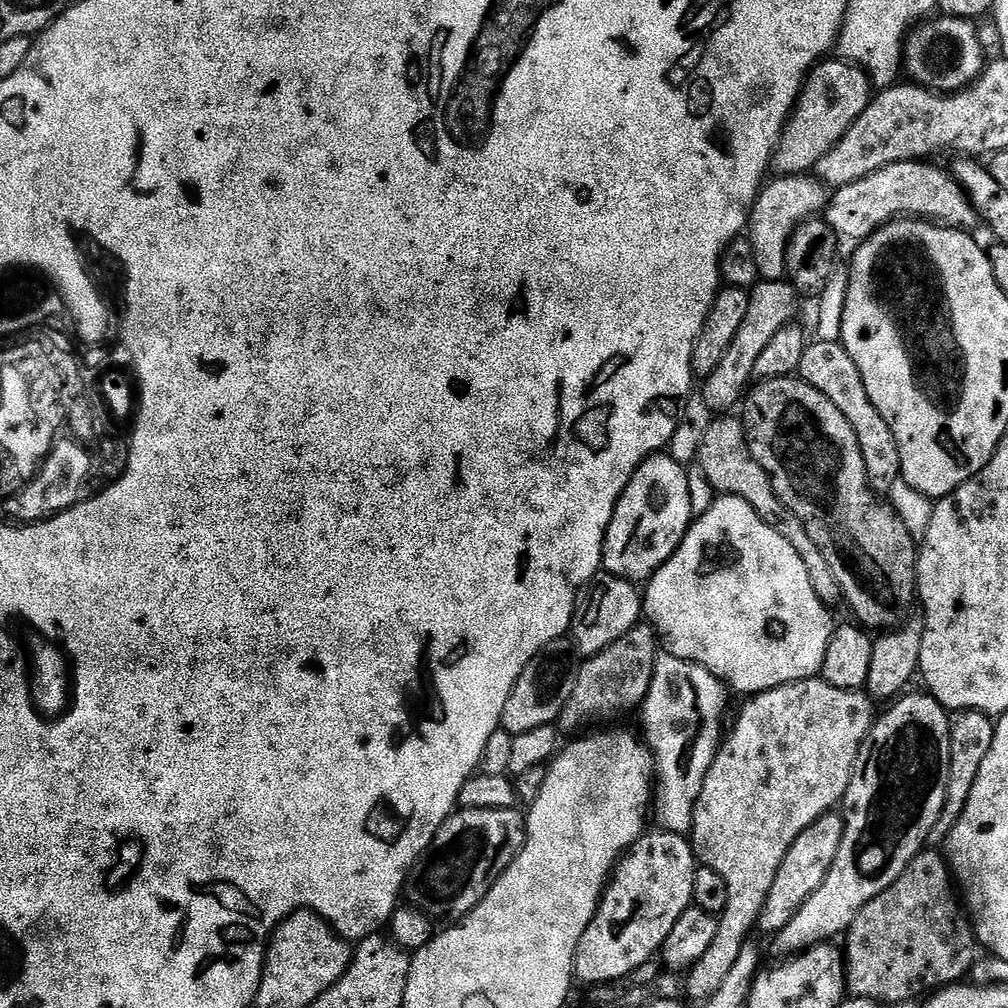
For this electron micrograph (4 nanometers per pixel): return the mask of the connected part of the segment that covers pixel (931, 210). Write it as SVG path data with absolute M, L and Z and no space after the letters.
M903 160L862 178L860 182L837 188L831 193L826 209L828 225L835 230L837 237L844 239L845 236L851 242L866 240L871 232L877 232L889 220L905 214L965 230L975 229L978 224L976 209L956 177L945 169L944 172L935 168L932 162Z

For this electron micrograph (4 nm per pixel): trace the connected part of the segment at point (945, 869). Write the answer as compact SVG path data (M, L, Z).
M922 850L912 859L894 886L882 890L878 898L866 902L848 927L842 940L842 951L845 959L844 986L849 997L874 1000L880 1006L898 1006L907 1000L916 1002L937 988L961 983L967 977L964 975L977 967L976 933L972 931L969 917L954 891L947 859L941 853L939 856L936 852L928 851Z

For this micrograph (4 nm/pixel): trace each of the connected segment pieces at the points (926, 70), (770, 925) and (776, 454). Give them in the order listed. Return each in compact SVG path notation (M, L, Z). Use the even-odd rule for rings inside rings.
M947 14L931 22L920 22L909 31L904 45L904 68L913 81L921 88L931 88L933 92L958 92L967 88L980 77L986 67L984 44L980 41L980 32L973 21L962 16Z
M839 811L827 812L818 822L806 826L802 834L790 846L782 866L778 866L778 875L774 877L774 886L770 886L770 894L766 894L766 906L762 906L758 921L759 931L764 931L768 938L775 937L802 910L806 898L826 882L826 874L830 866L834 866L834 858L838 858L838 846L842 846L844 837L844 818Z
M796 376L753 383L743 397L743 408L744 433L750 454L772 479L776 497L800 519L802 526L806 526L810 542L814 542L814 546L822 550L822 558L830 562L830 570L834 570L834 578L838 578L840 595L852 607L853 614L857 616L855 619L868 630L901 627L909 619L908 607L918 596L918 541L906 530L896 511L885 506L881 497L872 491L866 462L862 458L862 446L858 446L858 434L854 434L854 426L846 422L846 414L842 414L842 410L838 410L838 406L834 406L822 390Z

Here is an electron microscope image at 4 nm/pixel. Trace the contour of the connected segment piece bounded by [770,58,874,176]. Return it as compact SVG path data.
M839 58L821 59L816 67L809 71L804 88L800 91L799 98L796 99L796 108L791 114L788 125L784 127L780 147L776 149L776 155L772 158L771 171L776 176L803 176L811 173L818 166L818 162L822 162L822 158L826 158L826 154L830 154L830 150L838 146L846 130L850 130L850 126L858 122L862 110L866 110L866 106L871 104L873 99L872 80L863 68Z

